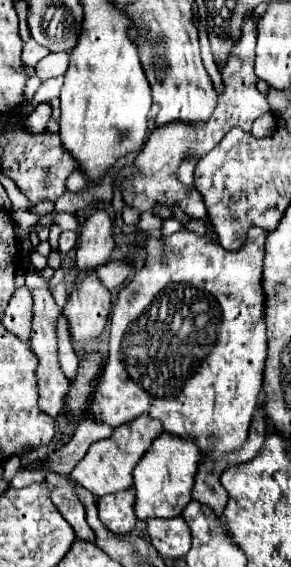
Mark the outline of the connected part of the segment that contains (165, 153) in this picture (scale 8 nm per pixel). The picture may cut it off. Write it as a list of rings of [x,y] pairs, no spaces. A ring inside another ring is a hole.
[[[249,17],[243,25],[243,35],[241,41],[233,47],[233,53],[229,55],[229,61],[225,65],[225,69],[221,71],[223,83],[225,83],[225,93],[219,95],[219,103],[211,115],[211,119],[207,121],[207,125],[203,127],[191,127],[185,123],[169,123],[161,129],[155,129],[145,147],[141,149],[139,157],[137,157],[137,167],[139,173],[135,177],[125,179],[122,184],[122,199],[129,207],[135,207],[139,211],[149,211],[157,205],[165,205],[165,207],[173,207],[179,205],[181,197],[191,197],[189,189],[185,185],[181,185],[175,177],[175,171],[179,167],[179,163],[189,157],[203,157],[207,155],[223,137],[231,127],[241,127],[243,131],[251,131],[251,125],[257,117],[261,117],[263,113],[269,113],[269,105],[265,95],[259,93],[257,89],[257,75],[253,71],[253,57],[255,57],[255,39],[257,39],[257,23]]]

